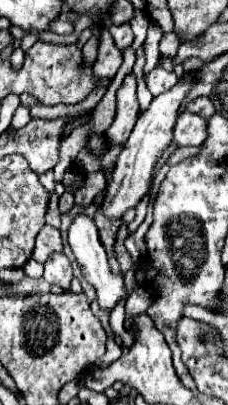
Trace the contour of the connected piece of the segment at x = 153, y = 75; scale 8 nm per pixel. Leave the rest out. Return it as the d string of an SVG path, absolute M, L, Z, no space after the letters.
M156 66L146 78L146 84L148 84L148 90L152 92L152 96L158 96L158 94L170 90L176 82L178 82L178 76L174 72L166 72L160 66Z

